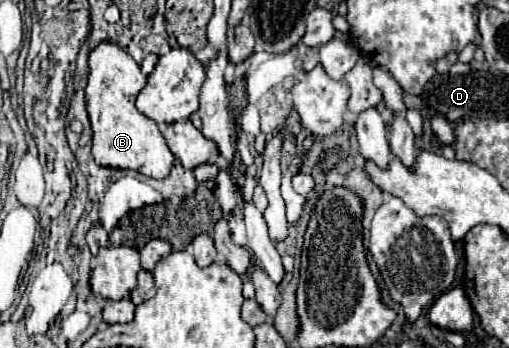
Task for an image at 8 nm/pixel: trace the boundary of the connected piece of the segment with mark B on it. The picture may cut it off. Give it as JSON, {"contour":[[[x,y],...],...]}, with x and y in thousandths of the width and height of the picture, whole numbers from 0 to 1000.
{"contour":[[[196,121],[173,167],[177,218],[169,241],[169,316],[181,356],[181,448],[189,471],[212,483],[267,489],[299,511],[326,511],[342,471],[322,391],[303,345],[291,345],[263,305],[271,264],[287,241],[287,218],[263,167],[228,121]]]}

